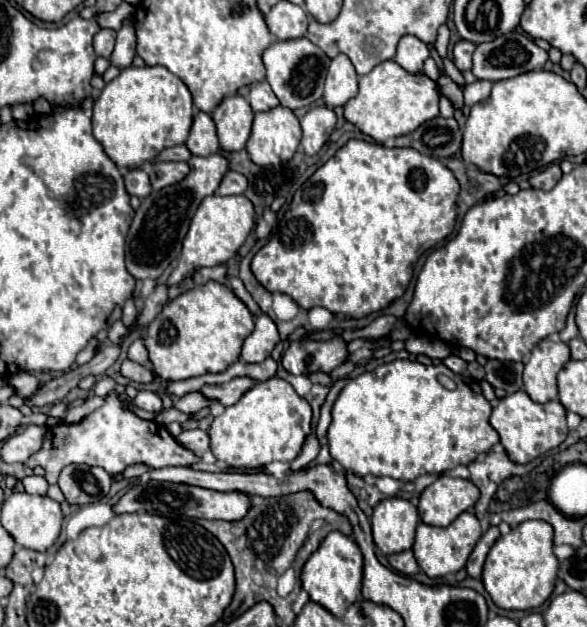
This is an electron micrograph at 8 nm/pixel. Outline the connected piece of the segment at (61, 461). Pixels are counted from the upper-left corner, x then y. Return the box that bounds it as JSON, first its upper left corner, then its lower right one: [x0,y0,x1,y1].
[26,391,202,485]

